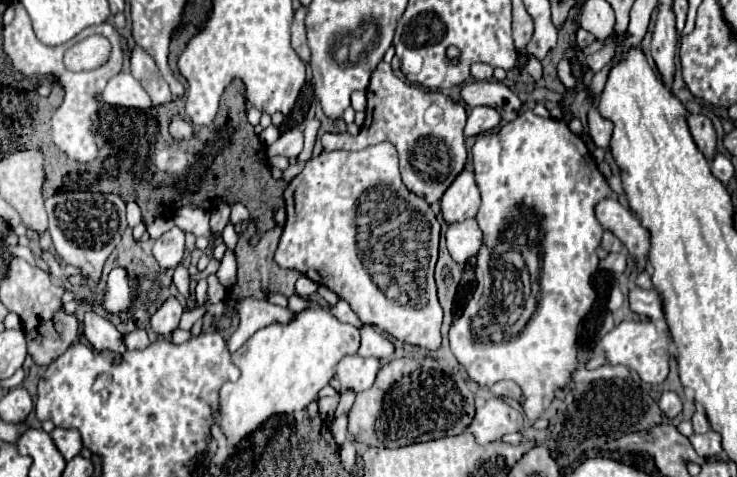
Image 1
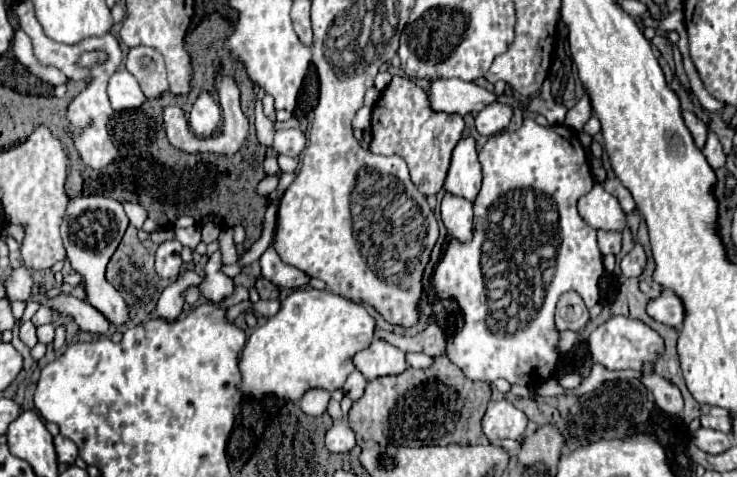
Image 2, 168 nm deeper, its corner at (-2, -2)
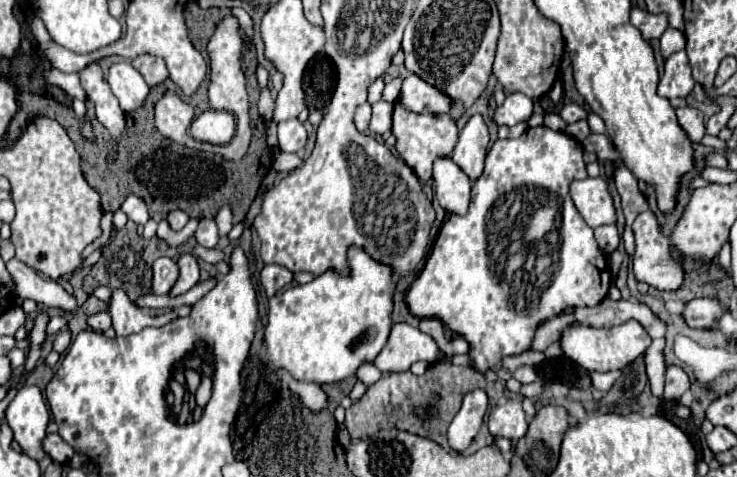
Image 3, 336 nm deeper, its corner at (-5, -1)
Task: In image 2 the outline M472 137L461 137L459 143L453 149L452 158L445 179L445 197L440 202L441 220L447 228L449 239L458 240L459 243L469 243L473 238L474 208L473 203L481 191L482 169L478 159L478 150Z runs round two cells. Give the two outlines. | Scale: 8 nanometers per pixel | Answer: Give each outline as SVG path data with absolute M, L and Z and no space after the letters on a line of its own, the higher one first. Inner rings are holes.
M461 137L453 149L449 173L444 183L445 193L471 203L477 199L482 185L482 169L475 142L472 137Z
M448 193L444 196L440 202L440 212L449 239L458 240L459 243L469 243L473 238L474 229L473 203Z

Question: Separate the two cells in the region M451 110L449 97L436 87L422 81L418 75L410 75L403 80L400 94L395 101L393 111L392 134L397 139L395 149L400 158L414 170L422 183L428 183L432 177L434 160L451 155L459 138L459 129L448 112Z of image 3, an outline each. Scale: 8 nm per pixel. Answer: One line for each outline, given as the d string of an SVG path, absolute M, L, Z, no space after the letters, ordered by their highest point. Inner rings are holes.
M414 74L403 80L395 104L417 114L447 114L451 110L449 97Z
M395 104L393 111L392 134L397 139L395 149L400 158L414 170L422 183L428 183L432 177L434 160L451 155L459 138L459 129L448 114L417 114Z

